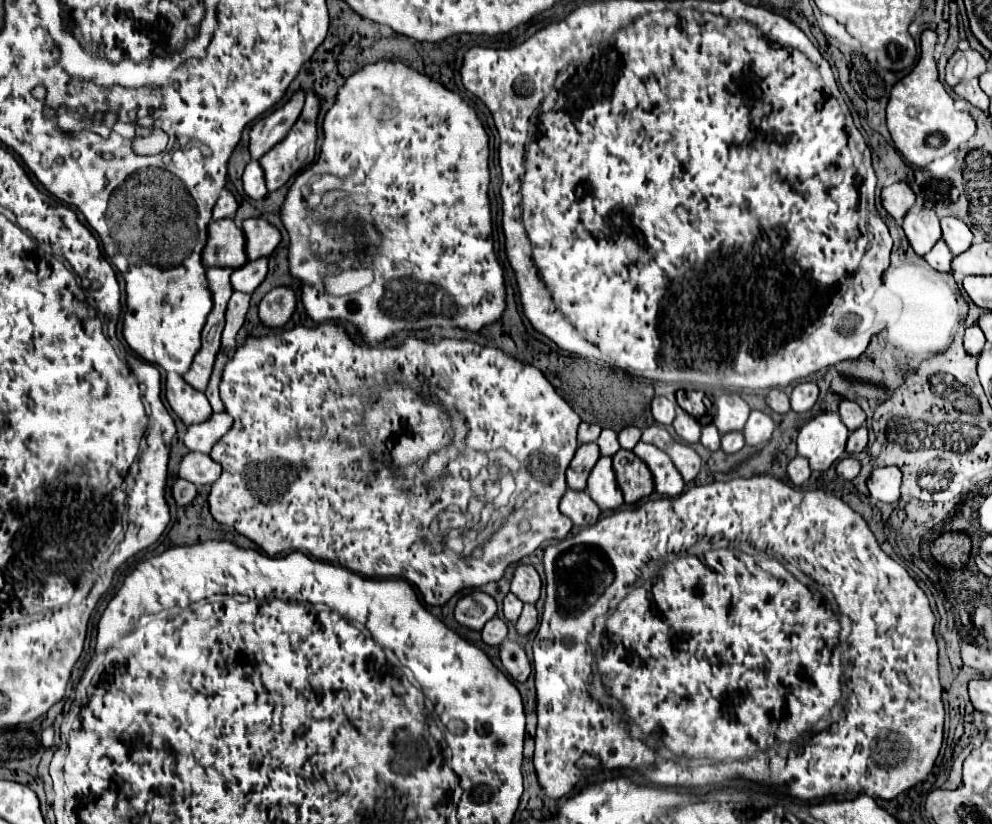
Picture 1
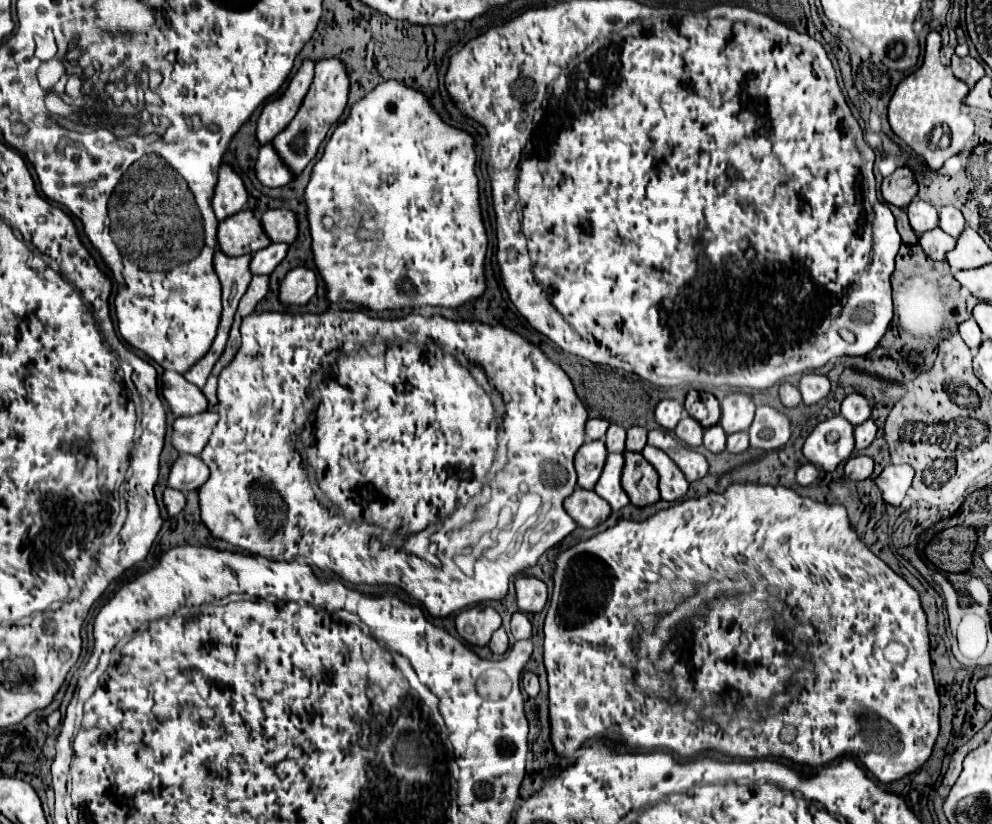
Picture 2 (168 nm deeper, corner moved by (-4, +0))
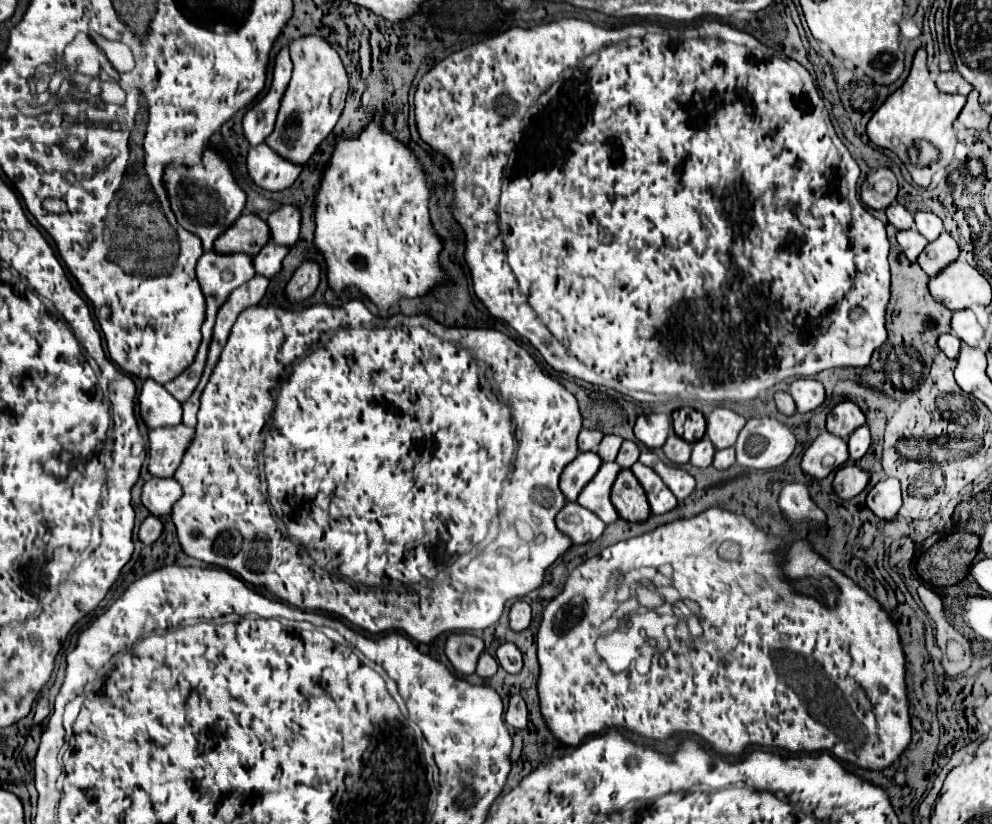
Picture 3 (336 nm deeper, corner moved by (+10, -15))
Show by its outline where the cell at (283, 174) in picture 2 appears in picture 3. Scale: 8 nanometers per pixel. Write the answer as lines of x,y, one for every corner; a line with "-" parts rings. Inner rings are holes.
260,144
258,148
250,148
246,166
252,182
268,192
280,192
290,188
302,170
276,156
276,152
272,152
266,144

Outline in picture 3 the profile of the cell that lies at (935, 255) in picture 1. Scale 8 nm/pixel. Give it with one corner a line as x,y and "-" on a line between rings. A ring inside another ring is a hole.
910,230
910,232
898,232
898,244
902,248
902,252
906,256
914,256
914,260
918,260
918,256
924,252
924,248
928,246
928,240
918,232
918,230

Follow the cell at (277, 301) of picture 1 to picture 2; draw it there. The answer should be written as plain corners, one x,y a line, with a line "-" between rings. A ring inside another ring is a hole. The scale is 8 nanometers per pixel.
308,267
292,269
280,285
280,301
284,305
306,305
318,289
316,271

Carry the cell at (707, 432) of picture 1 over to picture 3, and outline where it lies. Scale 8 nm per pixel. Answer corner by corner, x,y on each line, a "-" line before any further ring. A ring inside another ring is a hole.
704,436
702,440
694,442
694,448
692,448
692,458
690,458
690,464
692,466
698,466
698,468
708,468
712,464
712,458
714,458
714,444
710,444
710,440

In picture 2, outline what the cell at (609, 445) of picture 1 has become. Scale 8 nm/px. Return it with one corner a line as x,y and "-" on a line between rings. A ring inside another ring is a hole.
610,425
604,441
606,441
606,449
608,449
610,453
624,453
626,429
622,429
622,427
618,427
618,425

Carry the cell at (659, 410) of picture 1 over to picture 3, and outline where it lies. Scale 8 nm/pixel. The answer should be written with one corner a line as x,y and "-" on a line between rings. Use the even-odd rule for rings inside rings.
642,414
636,420
634,434
648,448
662,448
670,432
670,426
672,420
668,414
646,414
646,416

